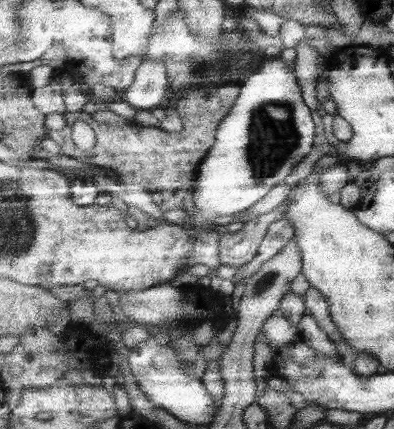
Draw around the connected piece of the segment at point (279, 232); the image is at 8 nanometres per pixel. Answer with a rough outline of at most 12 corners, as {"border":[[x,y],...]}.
{"border":[[294,222],[272,224],[258,256],[238,268],[232,282],[250,280],[294,238]]}

